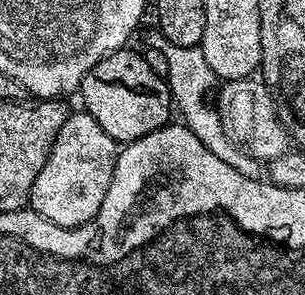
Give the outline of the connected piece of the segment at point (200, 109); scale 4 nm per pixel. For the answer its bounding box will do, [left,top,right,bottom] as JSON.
[146,29,260,179]

